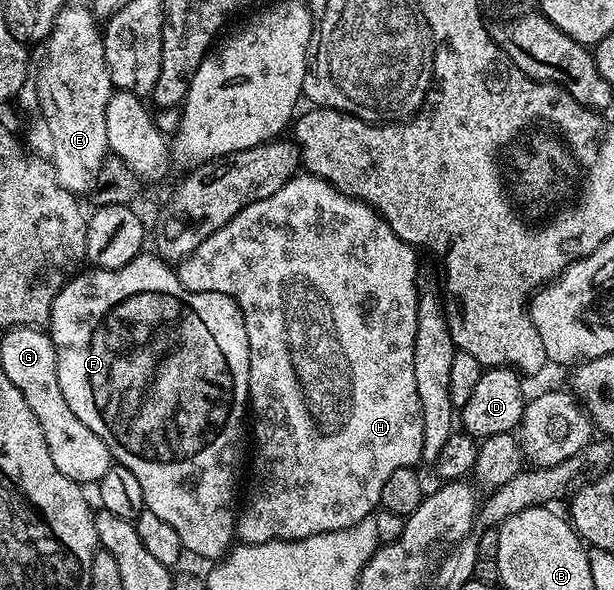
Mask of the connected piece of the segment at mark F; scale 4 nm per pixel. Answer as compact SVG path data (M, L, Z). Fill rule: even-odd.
M157 254L137 256L136 258L132 258L132 262L128 262L128 266L120 266L116 270L94 268L93 270L89 270L90 272L86 271L82 270L75 274L72 279L66 281L66 285L62 287L60 294L56 294L56 302L52 302L52 314L50 315L50 323L48 325L50 340L54 344L56 358L58 359L58 381L60 382L60 390L64 394L64 402L68 402L68 406L72 406L72 414L76 414L76 418L80 418L80 422L84 422L84 426L88 426L88 430L92 430L92 434L96 434L104 442L104 446L108 446L111 457L117 463L123 464L128 470L132 470L132 474L136 474L136 482L140 482L142 503L145 511L164 518L164 522L168 522L168 526L172 526L172 530L176 530L176 534L180 534L180 542L183 549L189 555L191 552L194 556L203 556L204 559L210 560L209 562L217 562L231 551L232 545L236 540L234 471L238 468L238 447L242 444L242 419L248 416L248 401L250 399L250 347L248 346L248 330L244 326L244 318L242 317L240 306L231 296L225 296L219 292L193 292L192 290L188 290L180 282L177 271Z

